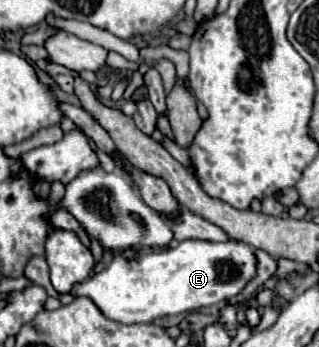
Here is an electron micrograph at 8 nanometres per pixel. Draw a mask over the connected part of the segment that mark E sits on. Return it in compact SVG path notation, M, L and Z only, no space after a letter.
M185 240L173 250L149 252L147 256L139 256L131 262L117 254L105 270L93 274L81 284L75 284L71 292L75 296L91 298L99 310L115 322L139 324L225 302L237 296L255 272L257 256L249 244L239 240Z

